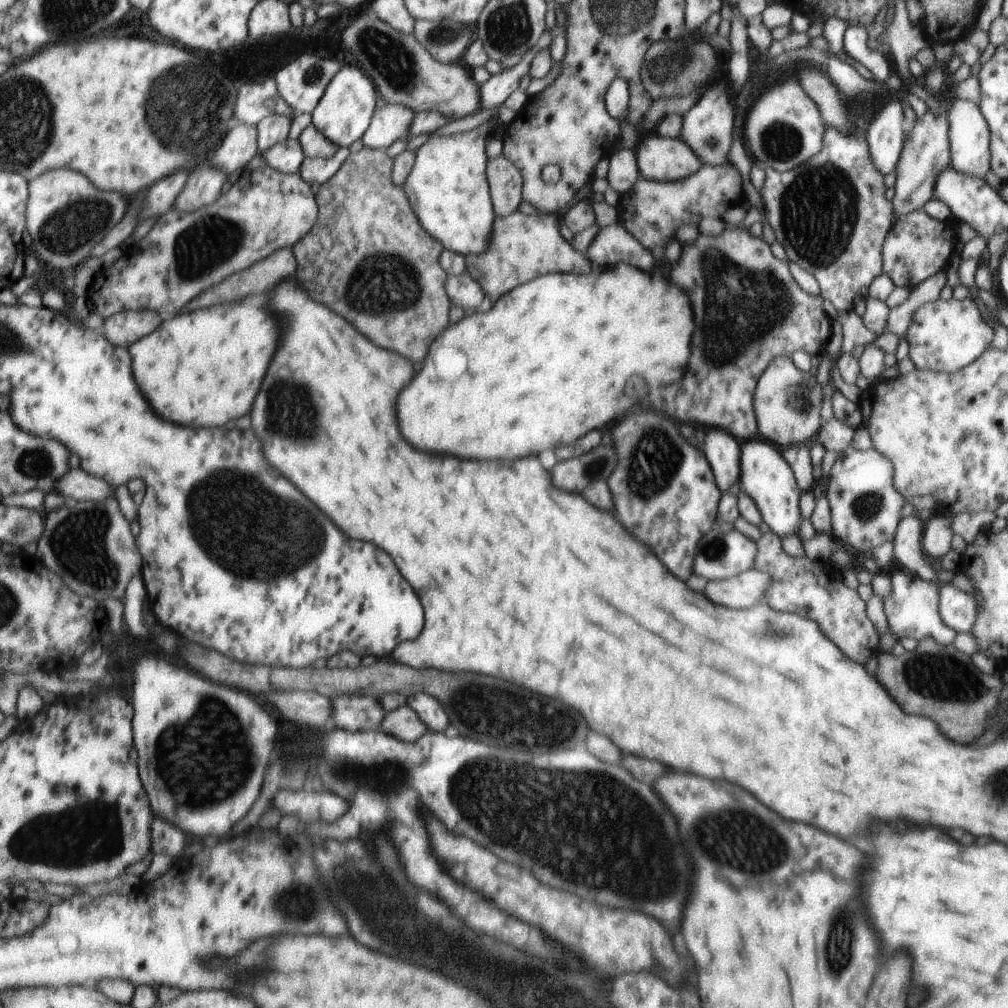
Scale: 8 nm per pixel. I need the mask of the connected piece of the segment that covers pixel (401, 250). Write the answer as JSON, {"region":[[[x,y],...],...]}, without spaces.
{"region":[[[363,147],[360,152],[356,154],[350,154],[350,159],[344,164],[344,167],[326,184],[321,186],[320,192],[317,194],[317,200],[321,205],[320,219],[317,222],[317,226],[305,239],[302,239],[293,250],[300,260],[300,270],[304,272],[298,272],[298,280],[302,282],[304,288],[308,288],[310,296],[316,298],[318,302],[324,302],[324,304],[330,304],[338,314],[346,316],[350,320],[350,324],[354,324],[360,332],[366,332],[366,336],[370,336],[370,340],[374,340],[374,344],[382,344],[382,348],[390,348],[396,352],[396,344],[398,344],[398,354],[406,356],[408,360],[414,360],[414,362],[422,362],[426,352],[428,352],[428,346],[432,344],[432,340],[442,332],[449,328],[449,310],[451,307],[450,300],[446,296],[446,290],[444,290],[444,284],[447,280],[447,274],[442,270],[440,262],[440,254],[445,249],[440,242],[434,240],[425,228],[422,228],[420,221],[416,218],[412,206],[410,206],[409,198],[405,192],[404,185],[396,185],[392,181],[392,172],[394,167],[394,159],[390,158],[384,150],[368,149]]]}

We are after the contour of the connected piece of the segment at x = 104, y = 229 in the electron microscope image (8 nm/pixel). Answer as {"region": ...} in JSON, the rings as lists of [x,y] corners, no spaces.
{"region":[[[64,168],[30,181],[27,240],[50,268],[70,270],[80,266],[125,219],[129,204],[121,193],[101,190],[86,174]]]}

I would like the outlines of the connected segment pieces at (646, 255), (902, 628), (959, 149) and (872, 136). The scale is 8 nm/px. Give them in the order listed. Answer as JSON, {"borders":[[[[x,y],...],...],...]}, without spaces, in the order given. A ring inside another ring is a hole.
{"borders":[[[[618,222],[601,228],[597,238],[590,244],[587,256],[590,256],[590,260],[598,268],[610,268],[625,263],[650,272],[656,262],[652,252]]],[[[896,572],[891,576],[892,594],[883,598],[884,612],[889,624],[890,632],[896,634],[898,641],[902,638],[916,638],[920,642],[926,636],[936,640],[942,646],[951,644],[956,636],[953,628],[942,620],[940,609],[940,585],[926,582],[916,574]]],[[[954,97],[945,112],[949,122],[949,152],[952,154],[950,166],[966,175],[985,178],[992,171],[992,153],[988,142],[989,124],[981,113],[980,106],[974,101],[961,100]]],[[[898,101],[890,102],[872,118],[867,128],[869,154],[882,175],[896,171],[905,141],[903,110]]]]}

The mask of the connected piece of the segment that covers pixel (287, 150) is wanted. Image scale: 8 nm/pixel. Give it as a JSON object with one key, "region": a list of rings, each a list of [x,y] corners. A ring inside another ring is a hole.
{"region":[[[300,139],[286,140],[260,155],[268,160],[269,166],[278,168],[282,173],[300,173],[308,158]]]}

